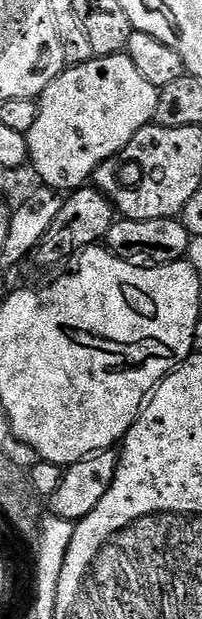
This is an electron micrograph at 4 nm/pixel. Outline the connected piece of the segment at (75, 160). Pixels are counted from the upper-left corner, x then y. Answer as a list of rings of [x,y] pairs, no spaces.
[[[124,54],[94,56],[85,64],[66,67],[42,90],[37,100],[39,118],[35,118],[35,126],[31,126],[25,138],[29,147],[28,163],[31,168],[33,164],[40,183],[60,194],[86,187],[100,164],[119,154],[119,150],[123,150],[123,146],[127,146],[143,126],[153,123],[158,91],[151,82],[147,82],[147,78],[142,78],[135,62]]]

